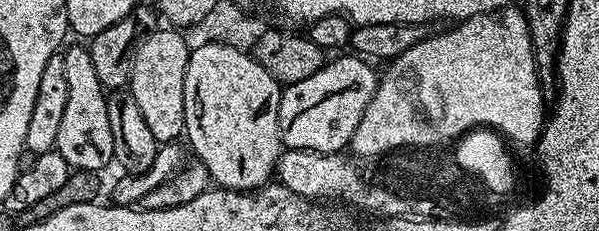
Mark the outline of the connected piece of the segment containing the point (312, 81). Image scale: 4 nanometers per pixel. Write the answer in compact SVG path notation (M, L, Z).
M332 57L313 76L282 87L279 96L279 141L286 149L337 154L350 147L353 132L357 132L357 124L361 124L361 116L365 116L365 108L369 108L369 100L373 100L377 81L377 70L375 74L375 66L366 57L350 57Z

